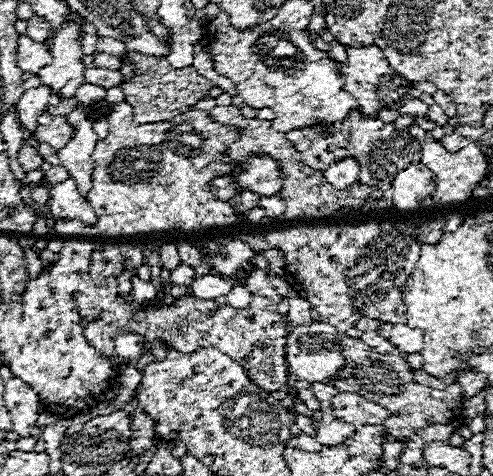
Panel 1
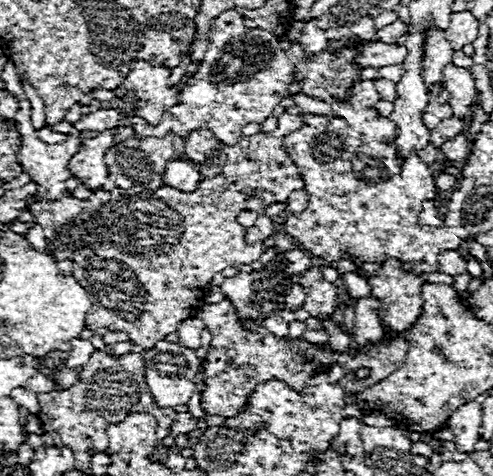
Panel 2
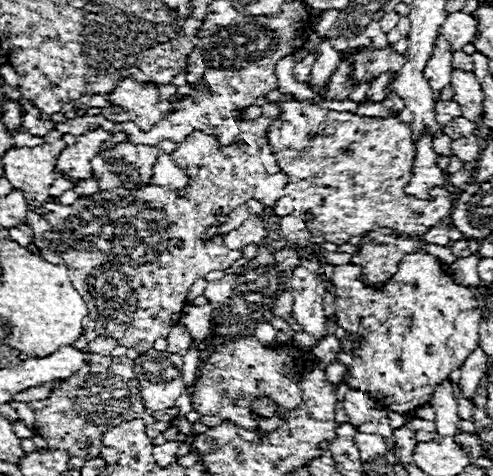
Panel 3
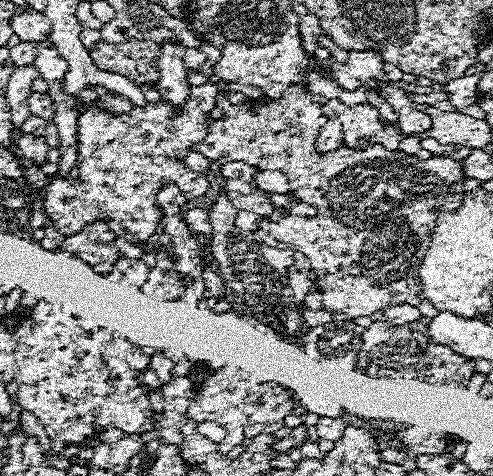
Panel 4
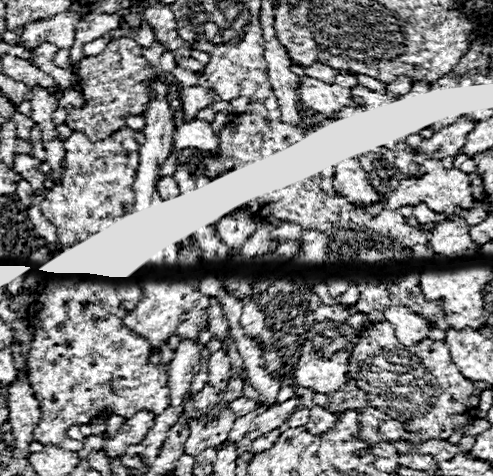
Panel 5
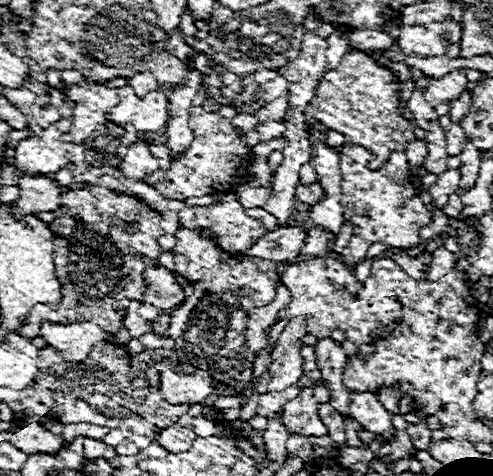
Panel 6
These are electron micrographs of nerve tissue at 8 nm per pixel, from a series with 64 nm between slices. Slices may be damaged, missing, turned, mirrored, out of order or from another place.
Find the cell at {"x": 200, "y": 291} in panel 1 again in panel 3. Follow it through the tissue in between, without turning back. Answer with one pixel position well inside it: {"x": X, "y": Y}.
{"x": 266, "y": 333}

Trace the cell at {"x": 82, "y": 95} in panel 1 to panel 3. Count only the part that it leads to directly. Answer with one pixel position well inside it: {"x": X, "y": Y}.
{"x": 376, "y": 93}

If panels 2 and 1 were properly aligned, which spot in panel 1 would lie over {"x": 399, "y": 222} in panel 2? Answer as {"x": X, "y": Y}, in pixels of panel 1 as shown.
{"x": 110, "y": 214}

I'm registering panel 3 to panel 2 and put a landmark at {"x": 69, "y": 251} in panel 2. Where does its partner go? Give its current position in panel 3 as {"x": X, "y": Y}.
{"x": 62, "y": 260}

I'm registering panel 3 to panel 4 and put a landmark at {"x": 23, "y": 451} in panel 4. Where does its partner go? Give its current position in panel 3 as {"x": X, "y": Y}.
{"x": 455, "y": 421}

